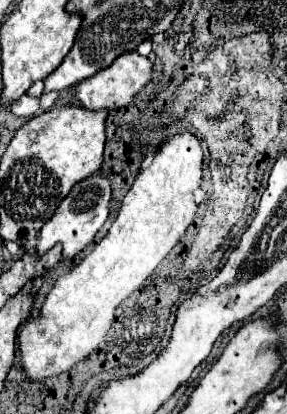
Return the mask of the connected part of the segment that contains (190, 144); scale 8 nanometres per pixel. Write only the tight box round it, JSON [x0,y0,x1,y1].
[17,132,203,380]

